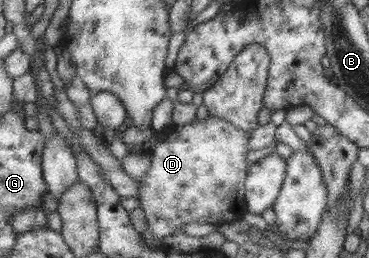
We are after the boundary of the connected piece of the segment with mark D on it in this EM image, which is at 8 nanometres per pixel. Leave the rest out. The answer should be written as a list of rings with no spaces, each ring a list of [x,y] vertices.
[[[208,116],[183,127],[170,125],[159,134],[155,133],[154,141],[144,147],[151,154],[150,167],[137,182],[138,207],[145,214],[147,226],[142,232],[145,237],[160,240],[174,235],[185,223],[209,223],[223,225],[242,218],[245,209],[243,182],[246,178],[245,159],[249,134],[238,131],[227,121]]]

